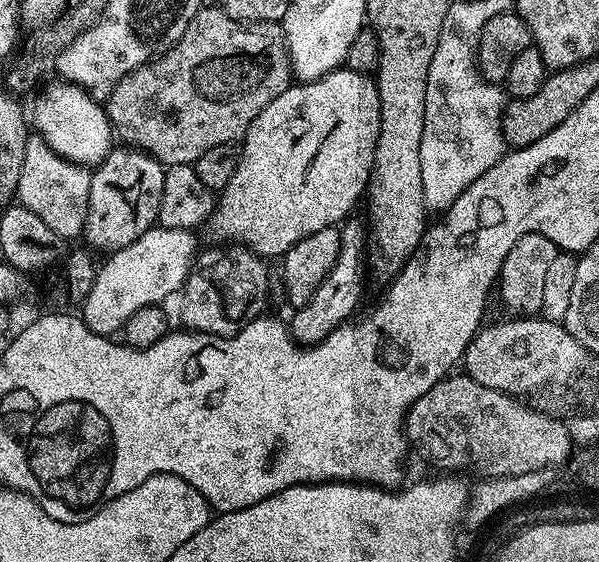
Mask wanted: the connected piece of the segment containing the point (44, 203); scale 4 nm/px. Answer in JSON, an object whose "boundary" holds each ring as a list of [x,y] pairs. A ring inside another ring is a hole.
{"boundary":[[[38,135],[28,136],[25,143],[25,163],[21,163],[21,179],[17,190],[18,204],[25,206],[33,215],[45,222],[45,227],[64,239],[78,238],[85,225],[85,215],[89,211],[89,187],[91,186],[92,170],[86,165],[78,165],[53,151],[45,138]]]}

